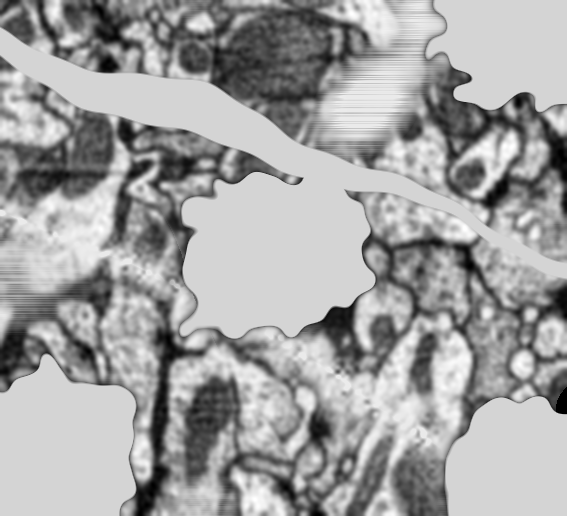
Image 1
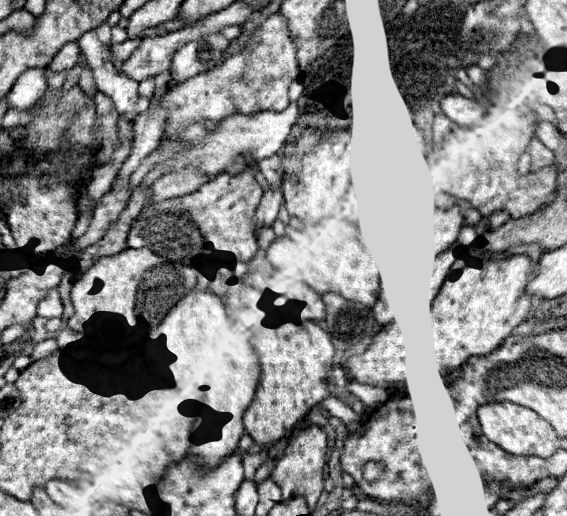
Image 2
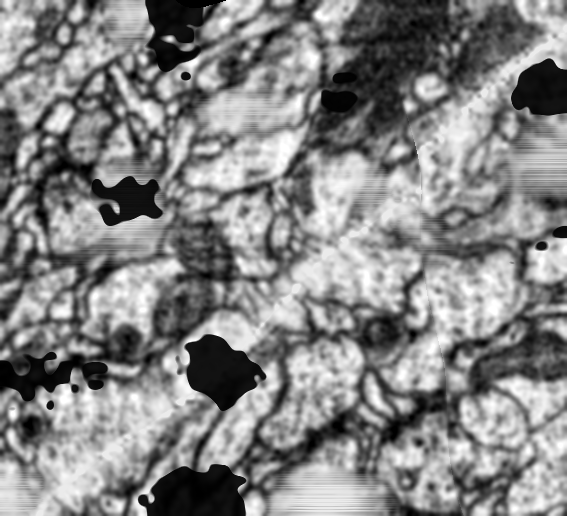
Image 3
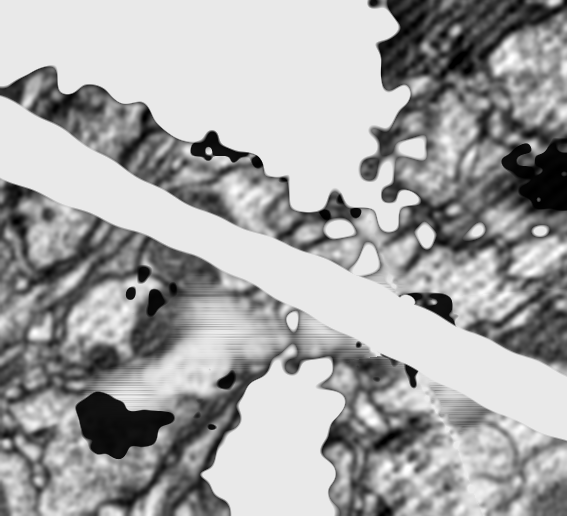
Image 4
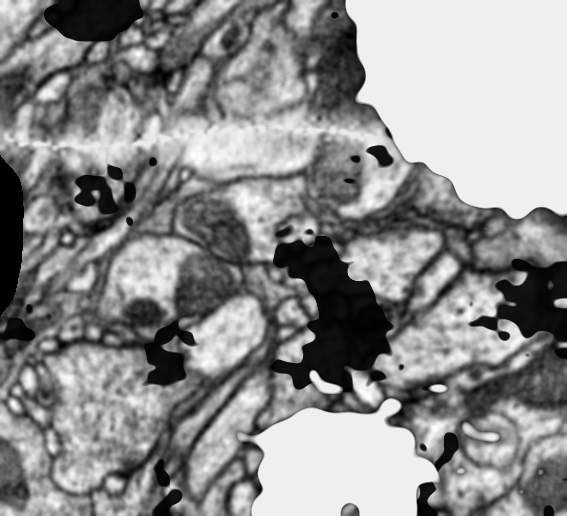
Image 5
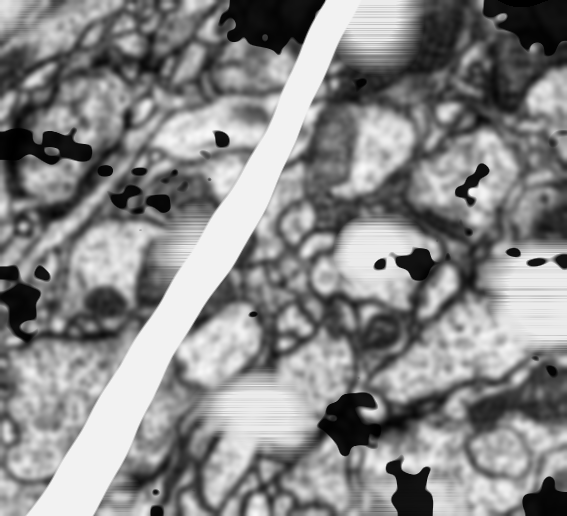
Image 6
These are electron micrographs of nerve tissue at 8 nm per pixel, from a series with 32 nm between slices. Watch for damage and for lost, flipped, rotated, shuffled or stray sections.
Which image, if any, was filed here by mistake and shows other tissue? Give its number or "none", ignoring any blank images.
1

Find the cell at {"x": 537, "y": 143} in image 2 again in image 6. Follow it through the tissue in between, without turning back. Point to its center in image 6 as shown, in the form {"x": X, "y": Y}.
{"x": 563, "y": 236}

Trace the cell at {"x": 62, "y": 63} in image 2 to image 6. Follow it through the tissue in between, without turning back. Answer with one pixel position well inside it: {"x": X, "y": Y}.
{"x": 97, "y": 31}

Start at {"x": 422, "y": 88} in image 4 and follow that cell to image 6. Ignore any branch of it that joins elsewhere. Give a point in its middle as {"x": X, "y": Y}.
{"x": 446, "y": 113}

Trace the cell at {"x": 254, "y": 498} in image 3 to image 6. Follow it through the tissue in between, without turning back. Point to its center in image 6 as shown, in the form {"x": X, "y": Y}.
{"x": 256, "y": 511}

